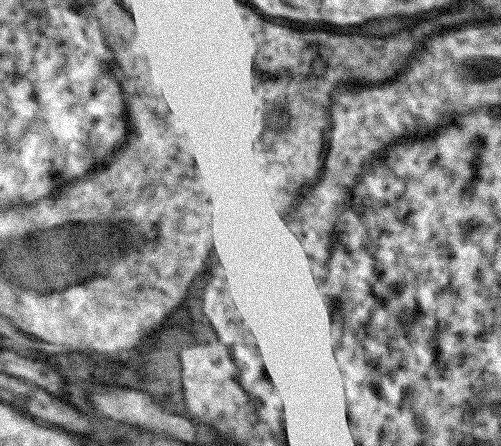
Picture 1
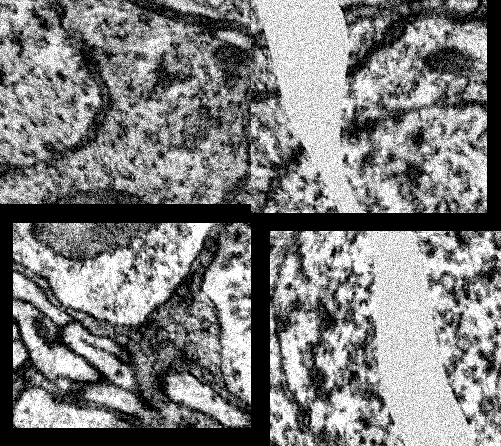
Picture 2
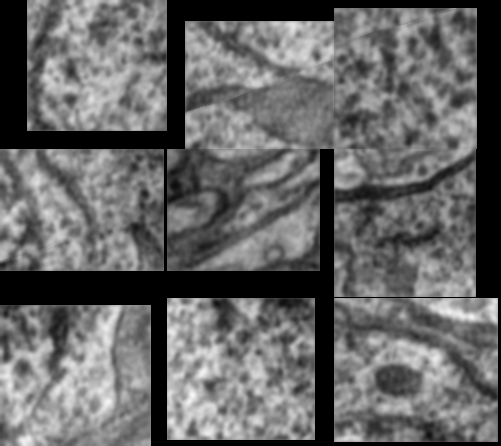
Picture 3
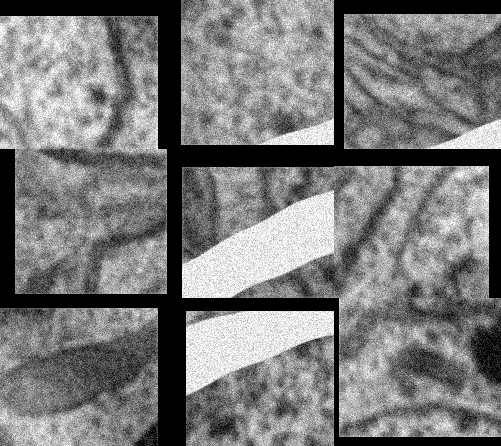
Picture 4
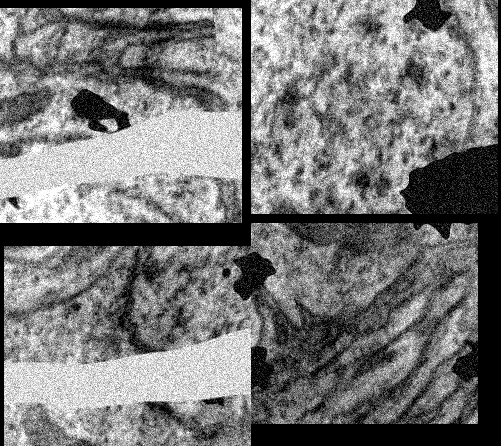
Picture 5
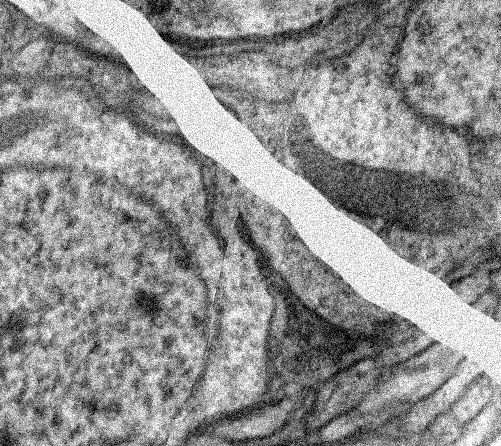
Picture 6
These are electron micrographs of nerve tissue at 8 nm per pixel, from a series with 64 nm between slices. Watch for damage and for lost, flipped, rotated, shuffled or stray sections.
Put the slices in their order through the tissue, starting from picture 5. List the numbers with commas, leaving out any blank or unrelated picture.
5, 6, 4, 2, 1, 3

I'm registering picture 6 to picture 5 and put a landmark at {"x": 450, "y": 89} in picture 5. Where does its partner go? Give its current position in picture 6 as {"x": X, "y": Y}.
{"x": 182, "y": 318}

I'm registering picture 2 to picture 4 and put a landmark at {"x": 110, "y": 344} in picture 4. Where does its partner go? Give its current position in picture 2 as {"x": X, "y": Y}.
{"x": 130, "y": 188}

